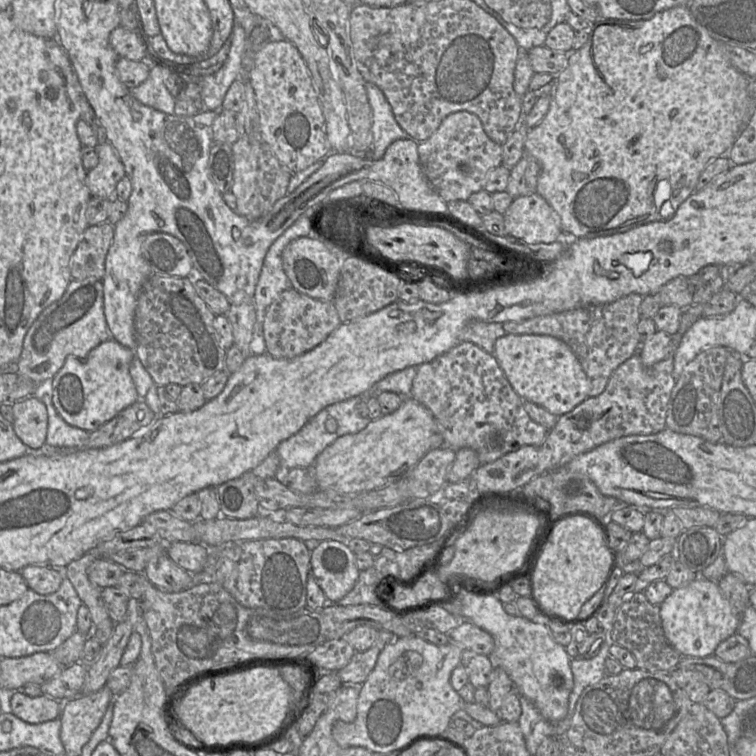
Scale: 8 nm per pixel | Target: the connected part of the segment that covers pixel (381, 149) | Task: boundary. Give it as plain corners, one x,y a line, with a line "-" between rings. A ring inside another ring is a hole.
370,82
365,83
365,89
372,110
372,159
379,160
394,141
413,138
397,123
382,90

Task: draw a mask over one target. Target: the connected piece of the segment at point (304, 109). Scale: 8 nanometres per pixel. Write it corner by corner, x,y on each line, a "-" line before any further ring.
271,40
254,57
253,67
247,72
247,80
253,87
259,113
260,132
279,162
291,173
298,173
320,159
326,159
331,152
325,132
325,119
322,113
312,78
295,45
286,40

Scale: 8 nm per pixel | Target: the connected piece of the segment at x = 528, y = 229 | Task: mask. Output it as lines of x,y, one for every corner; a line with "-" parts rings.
537,193
515,197
503,217
508,235
529,244
553,243
564,237
556,212

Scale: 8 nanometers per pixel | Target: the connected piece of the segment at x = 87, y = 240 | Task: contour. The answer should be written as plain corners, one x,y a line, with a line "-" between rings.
108,222
86,228
70,259
72,280
104,278
105,259
113,237
114,226

